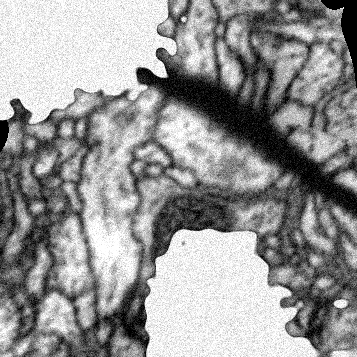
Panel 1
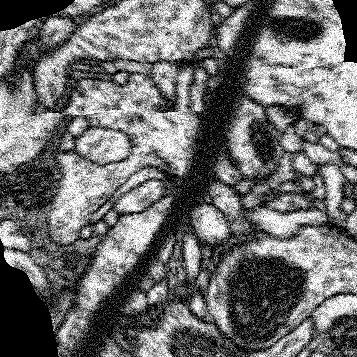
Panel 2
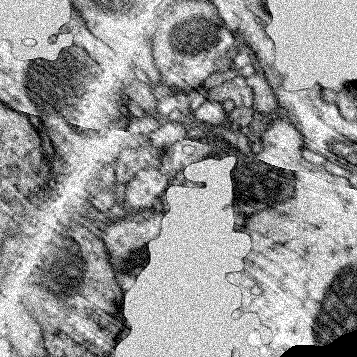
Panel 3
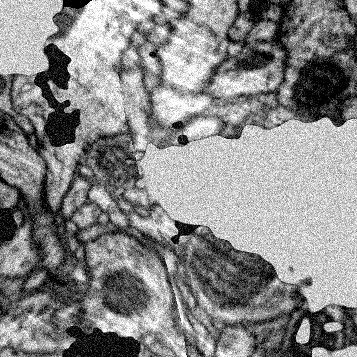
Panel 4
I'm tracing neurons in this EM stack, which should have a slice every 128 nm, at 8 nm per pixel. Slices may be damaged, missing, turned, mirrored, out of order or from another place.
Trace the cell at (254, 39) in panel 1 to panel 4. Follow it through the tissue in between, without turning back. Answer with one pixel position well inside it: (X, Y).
(320, 70)

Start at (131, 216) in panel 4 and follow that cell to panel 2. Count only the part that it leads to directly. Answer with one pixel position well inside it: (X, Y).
(136, 199)

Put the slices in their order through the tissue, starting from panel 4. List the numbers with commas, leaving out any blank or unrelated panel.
4, 3, 2, 1

